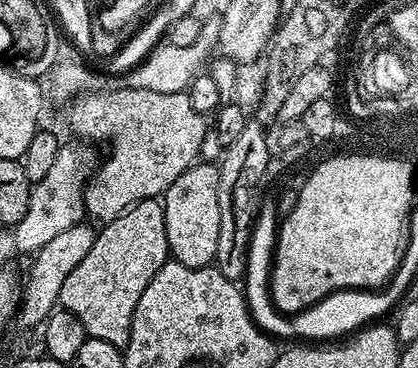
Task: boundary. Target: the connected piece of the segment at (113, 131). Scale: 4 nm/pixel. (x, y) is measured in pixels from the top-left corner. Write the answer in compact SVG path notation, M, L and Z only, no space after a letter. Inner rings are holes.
M132 87L99 89L72 98L65 113L70 131L77 136L74 138L109 144L109 158L96 166L85 185L85 212L93 223L113 221L135 202L165 194L171 183L200 158L197 156L205 141L207 121L206 114L191 107L188 92L156 93Z

